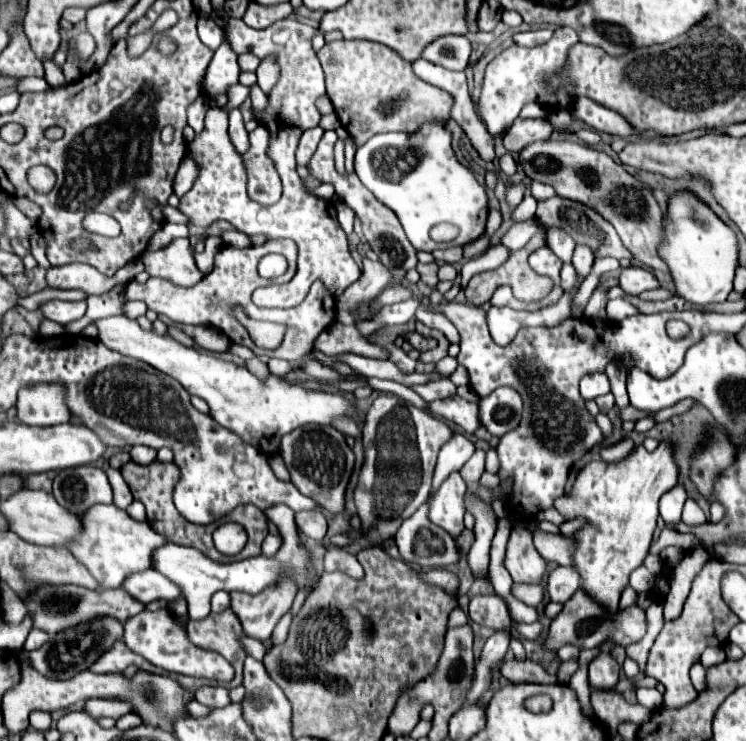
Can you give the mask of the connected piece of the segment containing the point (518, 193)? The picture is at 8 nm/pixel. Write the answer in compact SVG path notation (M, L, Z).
M514 184L506 190L506 200L510 206L518 206L522 202L522 196L524 196L524 190L526 186L524 184Z

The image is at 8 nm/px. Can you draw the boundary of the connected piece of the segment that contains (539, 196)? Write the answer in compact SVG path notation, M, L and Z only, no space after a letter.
M530 182L530 190L536 200L544 200L544 198L550 198L556 194L554 188L548 188L546 184L540 184L540 182Z

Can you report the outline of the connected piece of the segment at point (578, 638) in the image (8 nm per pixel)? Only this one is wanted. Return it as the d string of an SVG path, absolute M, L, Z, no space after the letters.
M578 590L562 608L562 612L552 620L548 634L542 642L542 648L546 650L558 650L564 644L572 644L580 650L586 648L596 648L604 640L614 640L618 646L628 646L634 642L640 642L642 636L646 634L646 616L640 606L630 606L626 610L620 610L616 614L608 614L602 606L598 606L592 598L588 598L582 590Z

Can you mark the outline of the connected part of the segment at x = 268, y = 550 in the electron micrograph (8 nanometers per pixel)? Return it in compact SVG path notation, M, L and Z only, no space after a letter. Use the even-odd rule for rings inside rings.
M268 534L268 536L264 538L264 542L262 542L262 554L264 554L264 556L274 556L274 554L278 552L280 544L282 544L282 542L280 542L278 536Z

